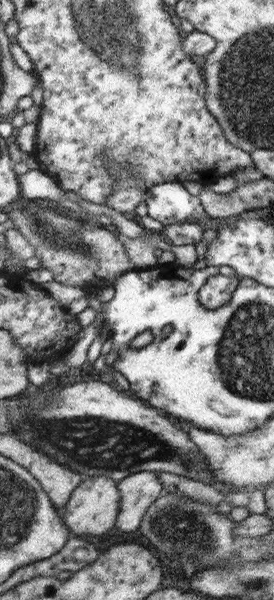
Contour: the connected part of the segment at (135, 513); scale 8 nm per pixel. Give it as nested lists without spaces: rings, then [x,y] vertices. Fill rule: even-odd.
[[[142,471],[117,482],[121,495],[116,528],[122,532],[138,529],[144,511],[158,498],[163,488],[154,472]]]

